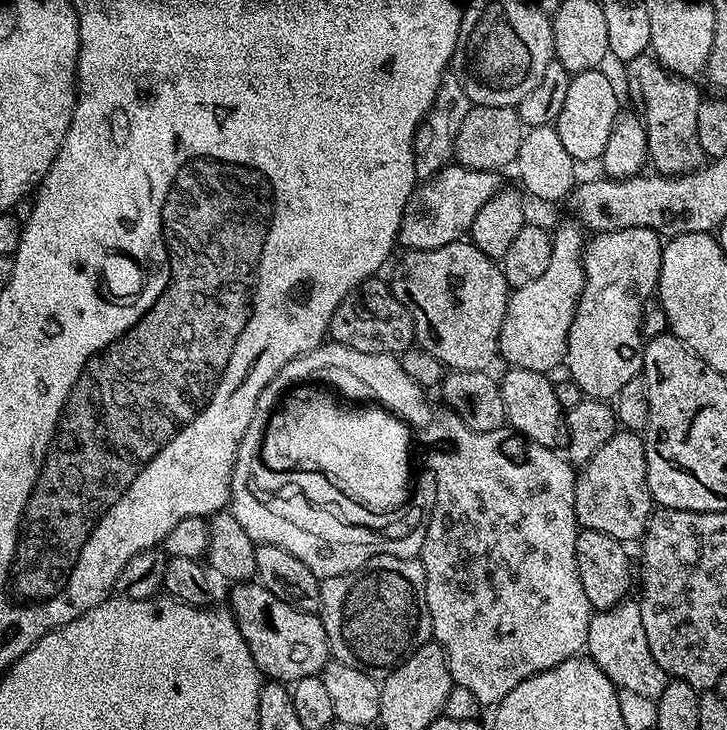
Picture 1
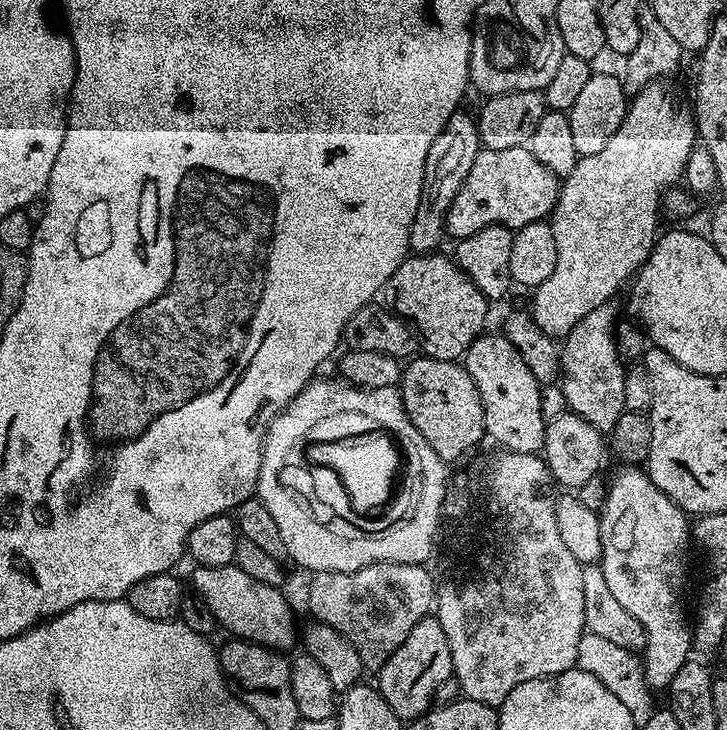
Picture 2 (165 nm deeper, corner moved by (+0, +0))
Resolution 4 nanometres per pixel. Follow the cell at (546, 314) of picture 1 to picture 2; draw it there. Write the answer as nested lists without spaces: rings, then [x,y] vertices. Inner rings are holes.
[[[663,83],[648,84],[646,87],[635,93],[631,97],[628,105],[628,112],[624,115],[622,126],[618,126],[618,130],[614,130],[614,138],[610,138],[610,142],[606,142],[606,147],[598,150],[598,154],[590,154],[589,156],[581,156],[576,161],[574,170],[570,170],[570,174],[563,177],[560,185],[560,196],[556,200],[556,205],[550,217],[550,223],[554,230],[554,243],[558,246],[558,263],[554,266],[554,274],[550,274],[550,278],[546,278],[546,282],[542,282],[542,286],[538,286],[531,293],[532,308],[530,307],[530,315],[534,323],[546,335],[553,338],[563,338],[570,334],[570,330],[574,330],[574,326],[578,326],[578,322],[582,322],[582,318],[586,318],[586,314],[590,314],[590,310],[594,310],[598,306],[609,303],[613,298],[612,295],[619,290],[620,284],[627,285],[633,279],[635,273],[639,272],[640,267],[646,262],[646,258],[652,252],[652,247],[656,244],[660,228],[660,216],[662,217],[662,201],[664,193],[675,189],[681,183],[684,175],[684,167],[686,166],[686,158],[690,154],[690,150],[696,147],[698,137],[696,135],[696,121],[693,113],[688,112],[664,89]]]

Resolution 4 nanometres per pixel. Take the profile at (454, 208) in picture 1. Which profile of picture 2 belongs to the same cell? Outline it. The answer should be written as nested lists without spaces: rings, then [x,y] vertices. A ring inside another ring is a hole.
[[[481,147],[474,158],[474,166],[470,166],[470,174],[466,174],[466,182],[454,202],[450,202],[450,210],[446,214],[446,232],[453,241],[470,238],[470,234],[478,234],[478,230],[486,230],[488,226],[500,224],[503,228],[517,229],[530,222],[547,221],[551,217],[556,200],[560,196],[561,181],[546,170],[528,147],[511,148],[510,150],[490,150]]]

